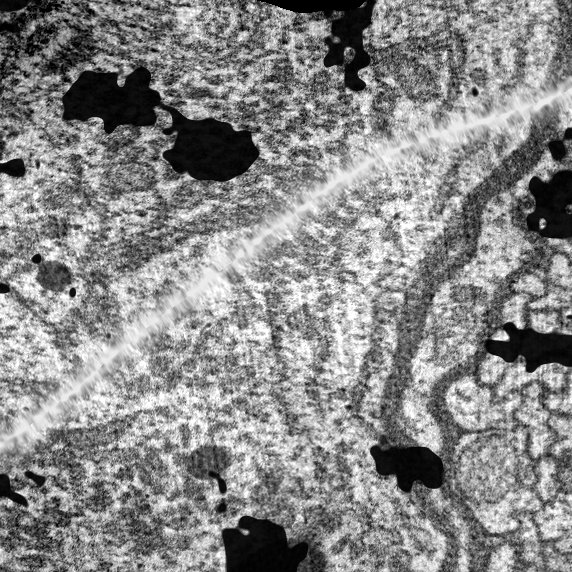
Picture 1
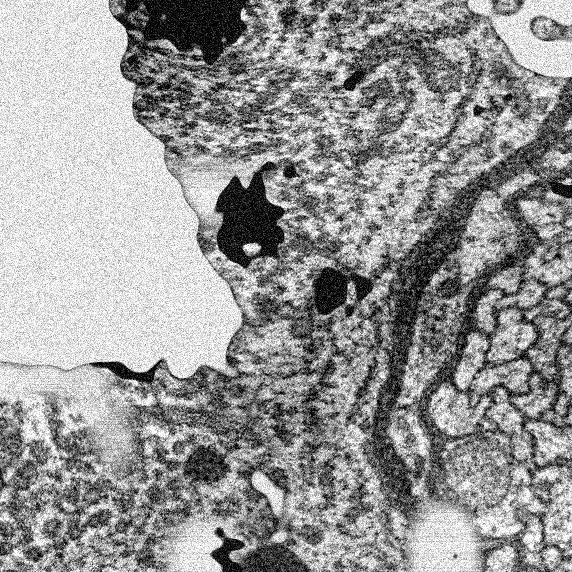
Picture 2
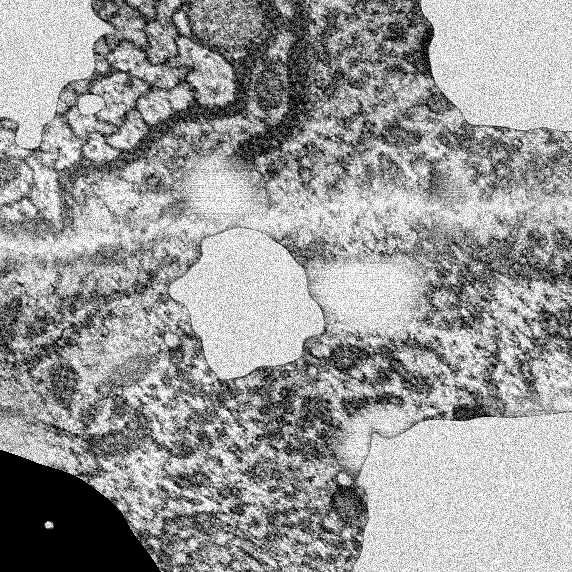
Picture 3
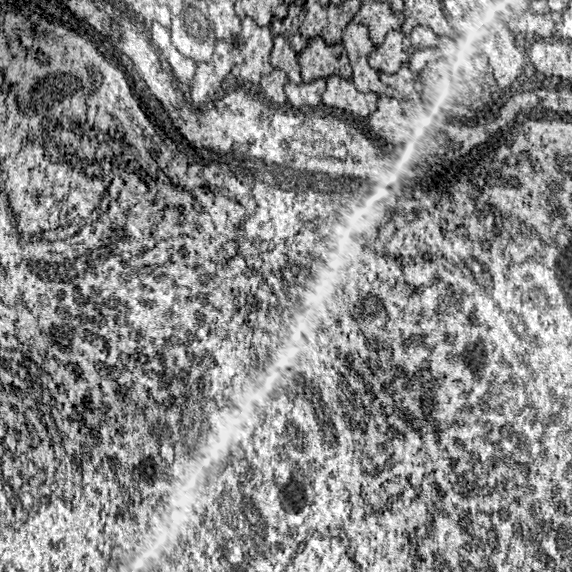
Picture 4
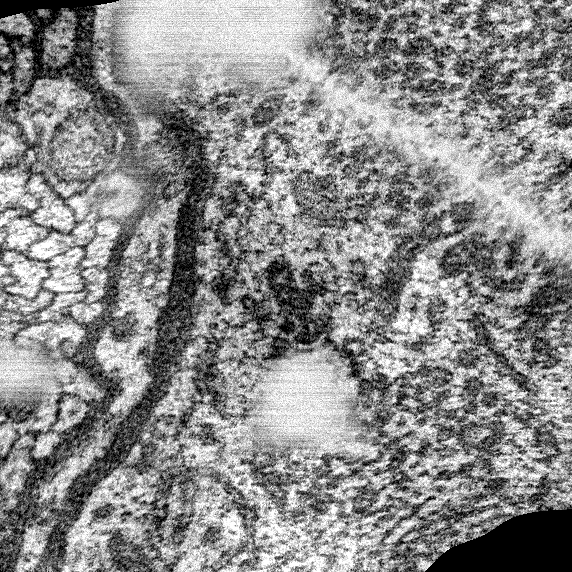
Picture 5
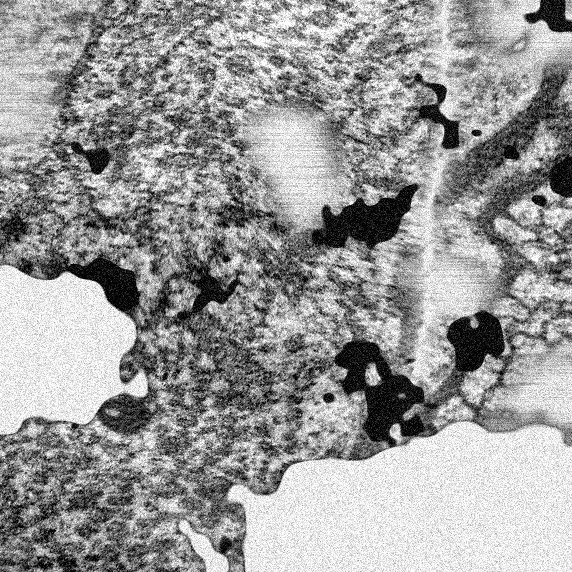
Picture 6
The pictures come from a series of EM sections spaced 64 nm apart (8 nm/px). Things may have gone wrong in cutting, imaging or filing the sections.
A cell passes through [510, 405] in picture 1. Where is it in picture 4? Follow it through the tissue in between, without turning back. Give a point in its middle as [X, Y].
[397, 116]

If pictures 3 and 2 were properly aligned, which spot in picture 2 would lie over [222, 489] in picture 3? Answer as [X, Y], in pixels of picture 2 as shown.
[240, 95]

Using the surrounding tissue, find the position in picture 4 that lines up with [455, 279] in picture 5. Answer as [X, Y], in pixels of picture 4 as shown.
[285, 438]

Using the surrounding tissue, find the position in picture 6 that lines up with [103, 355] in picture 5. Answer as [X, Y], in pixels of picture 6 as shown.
[496, 256]

